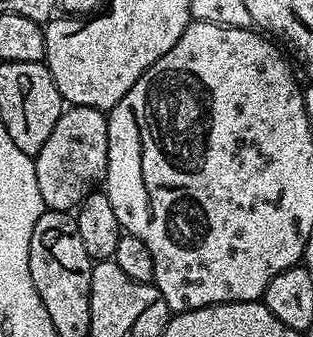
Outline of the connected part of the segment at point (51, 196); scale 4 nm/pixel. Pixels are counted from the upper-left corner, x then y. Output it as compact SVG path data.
M69 106L58 117L58 125L46 137L46 145L34 156L36 176L38 177L38 193L42 193L42 201L49 211L71 212L79 207L85 197L92 194L94 188L103 180L108 168L108 116L93 107Z

